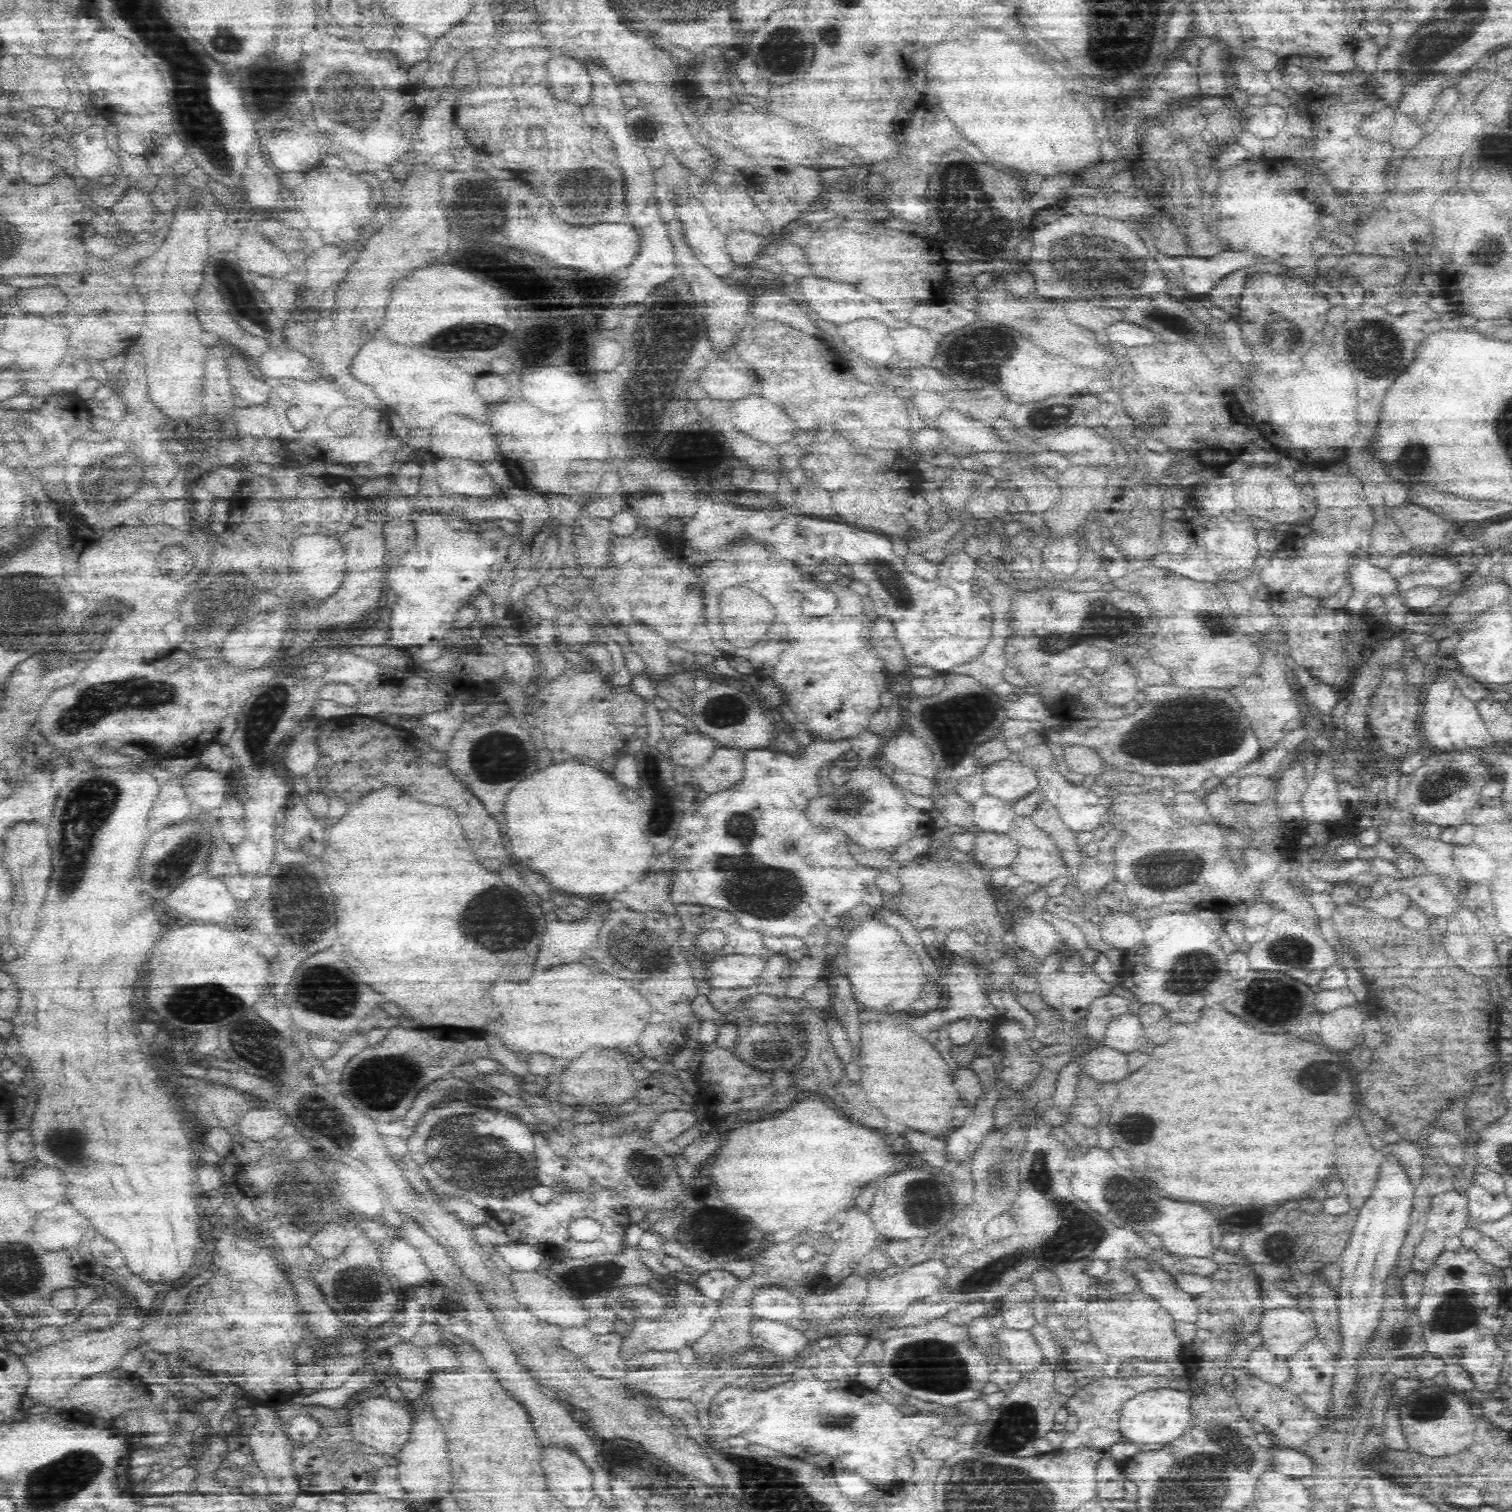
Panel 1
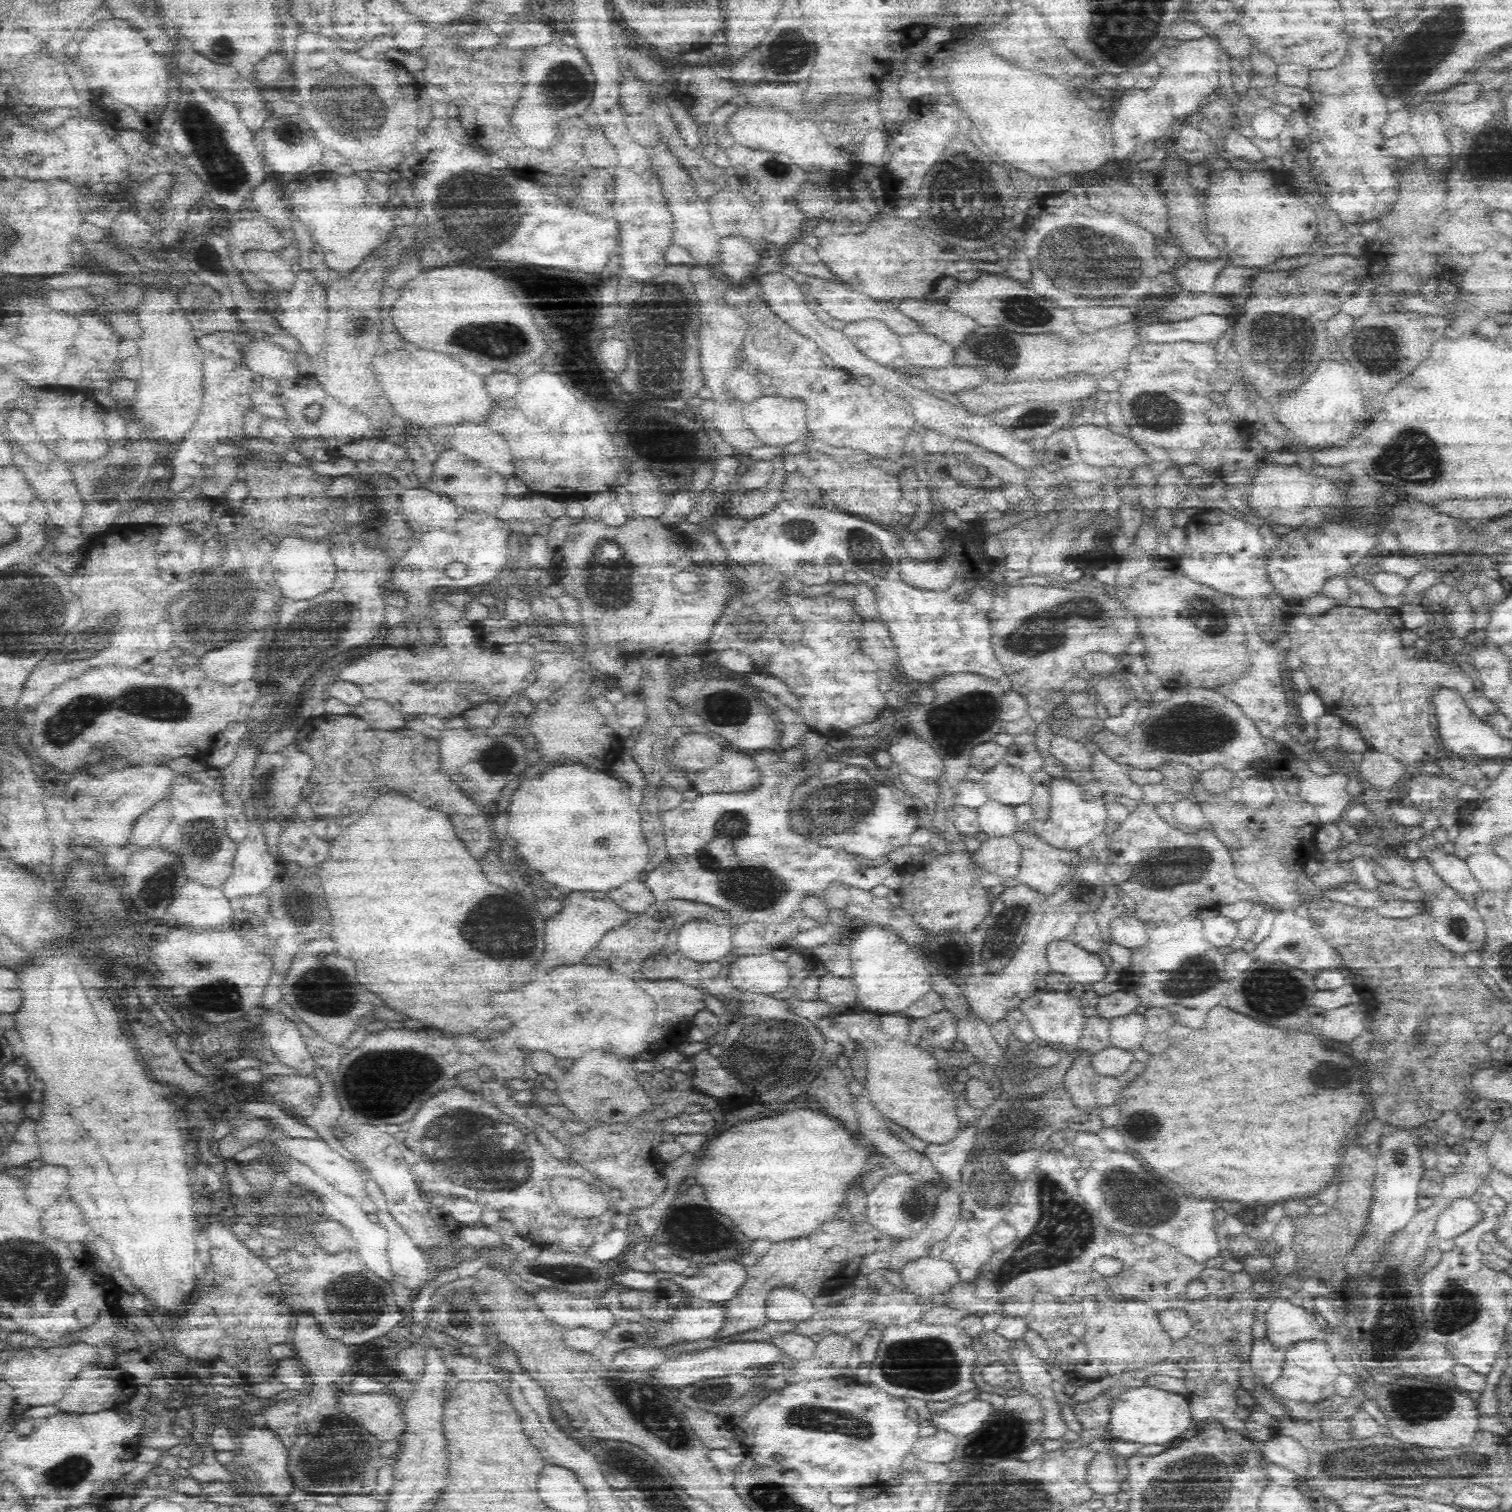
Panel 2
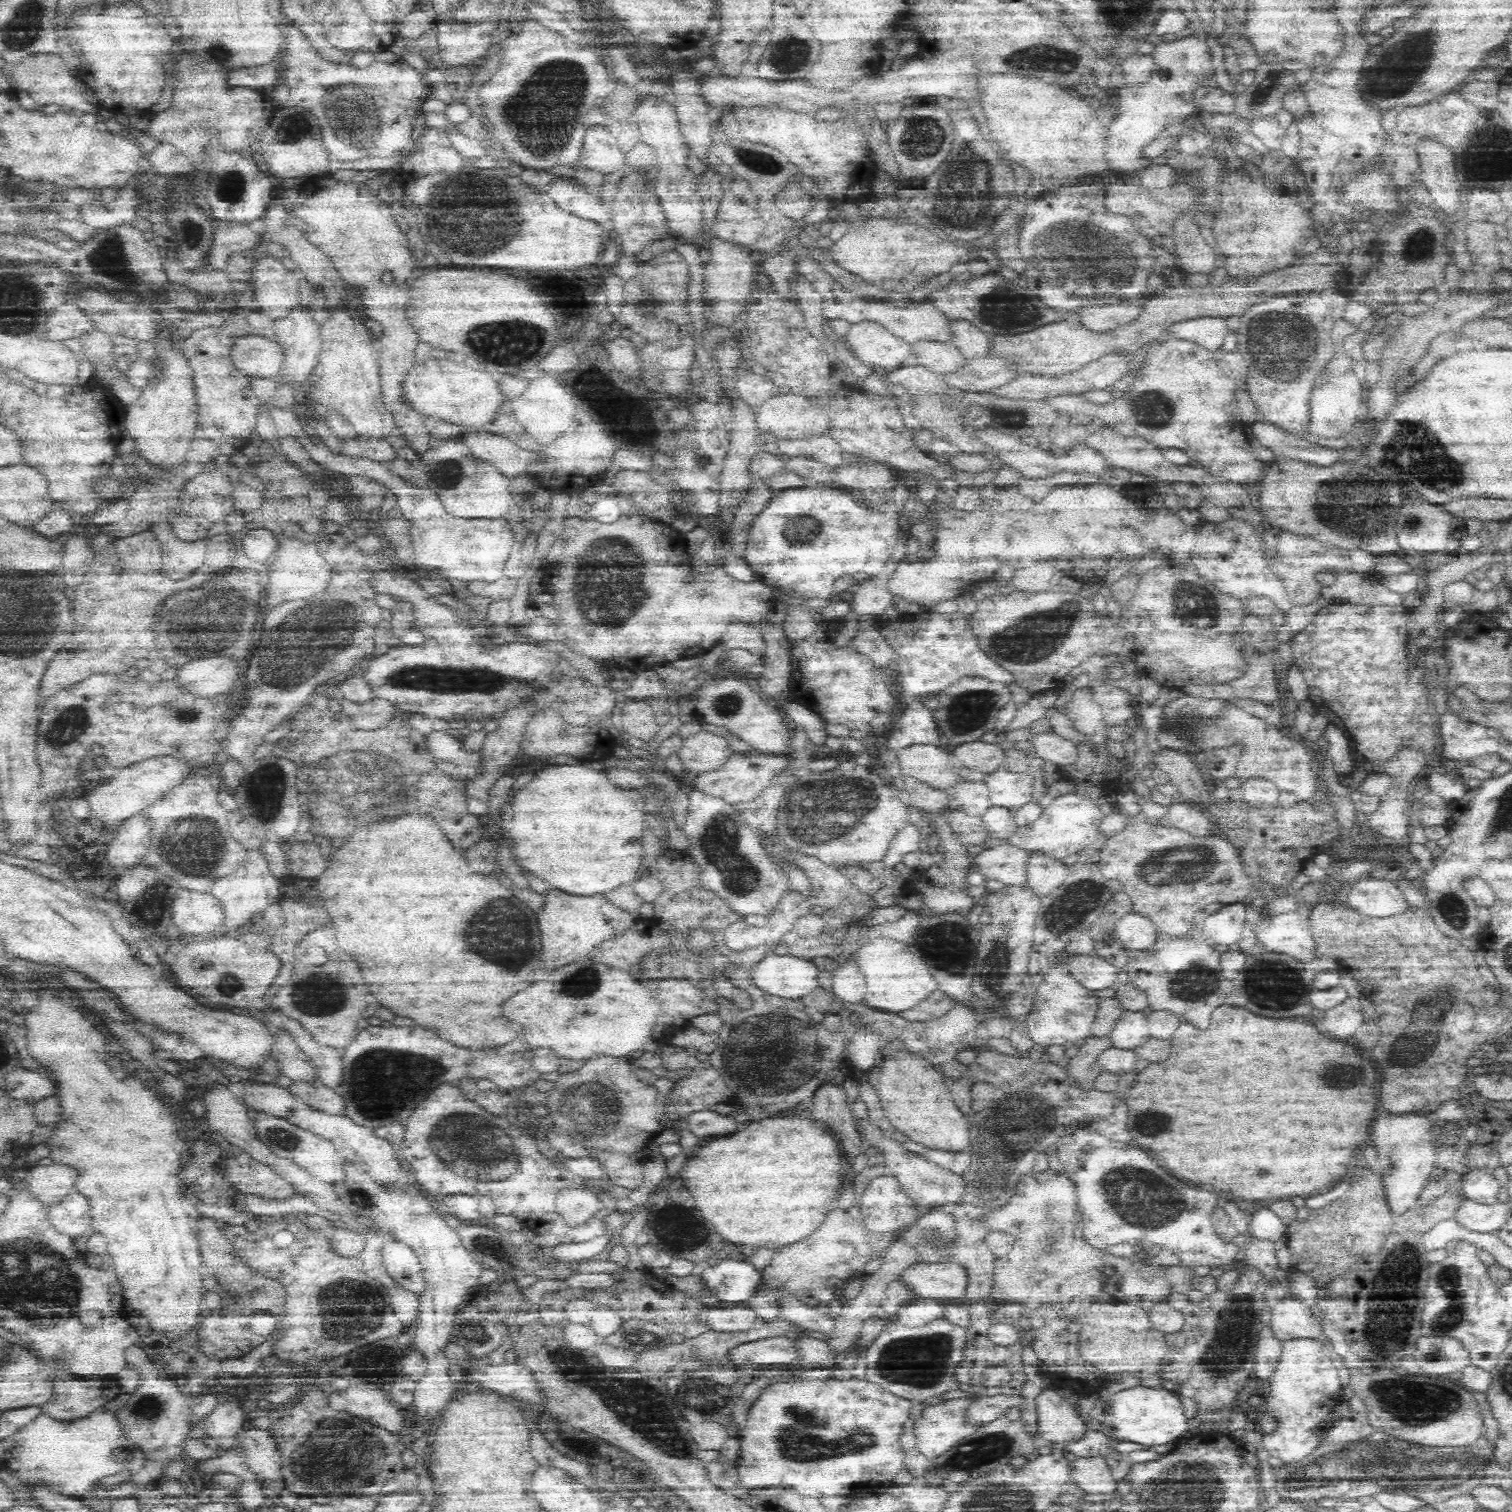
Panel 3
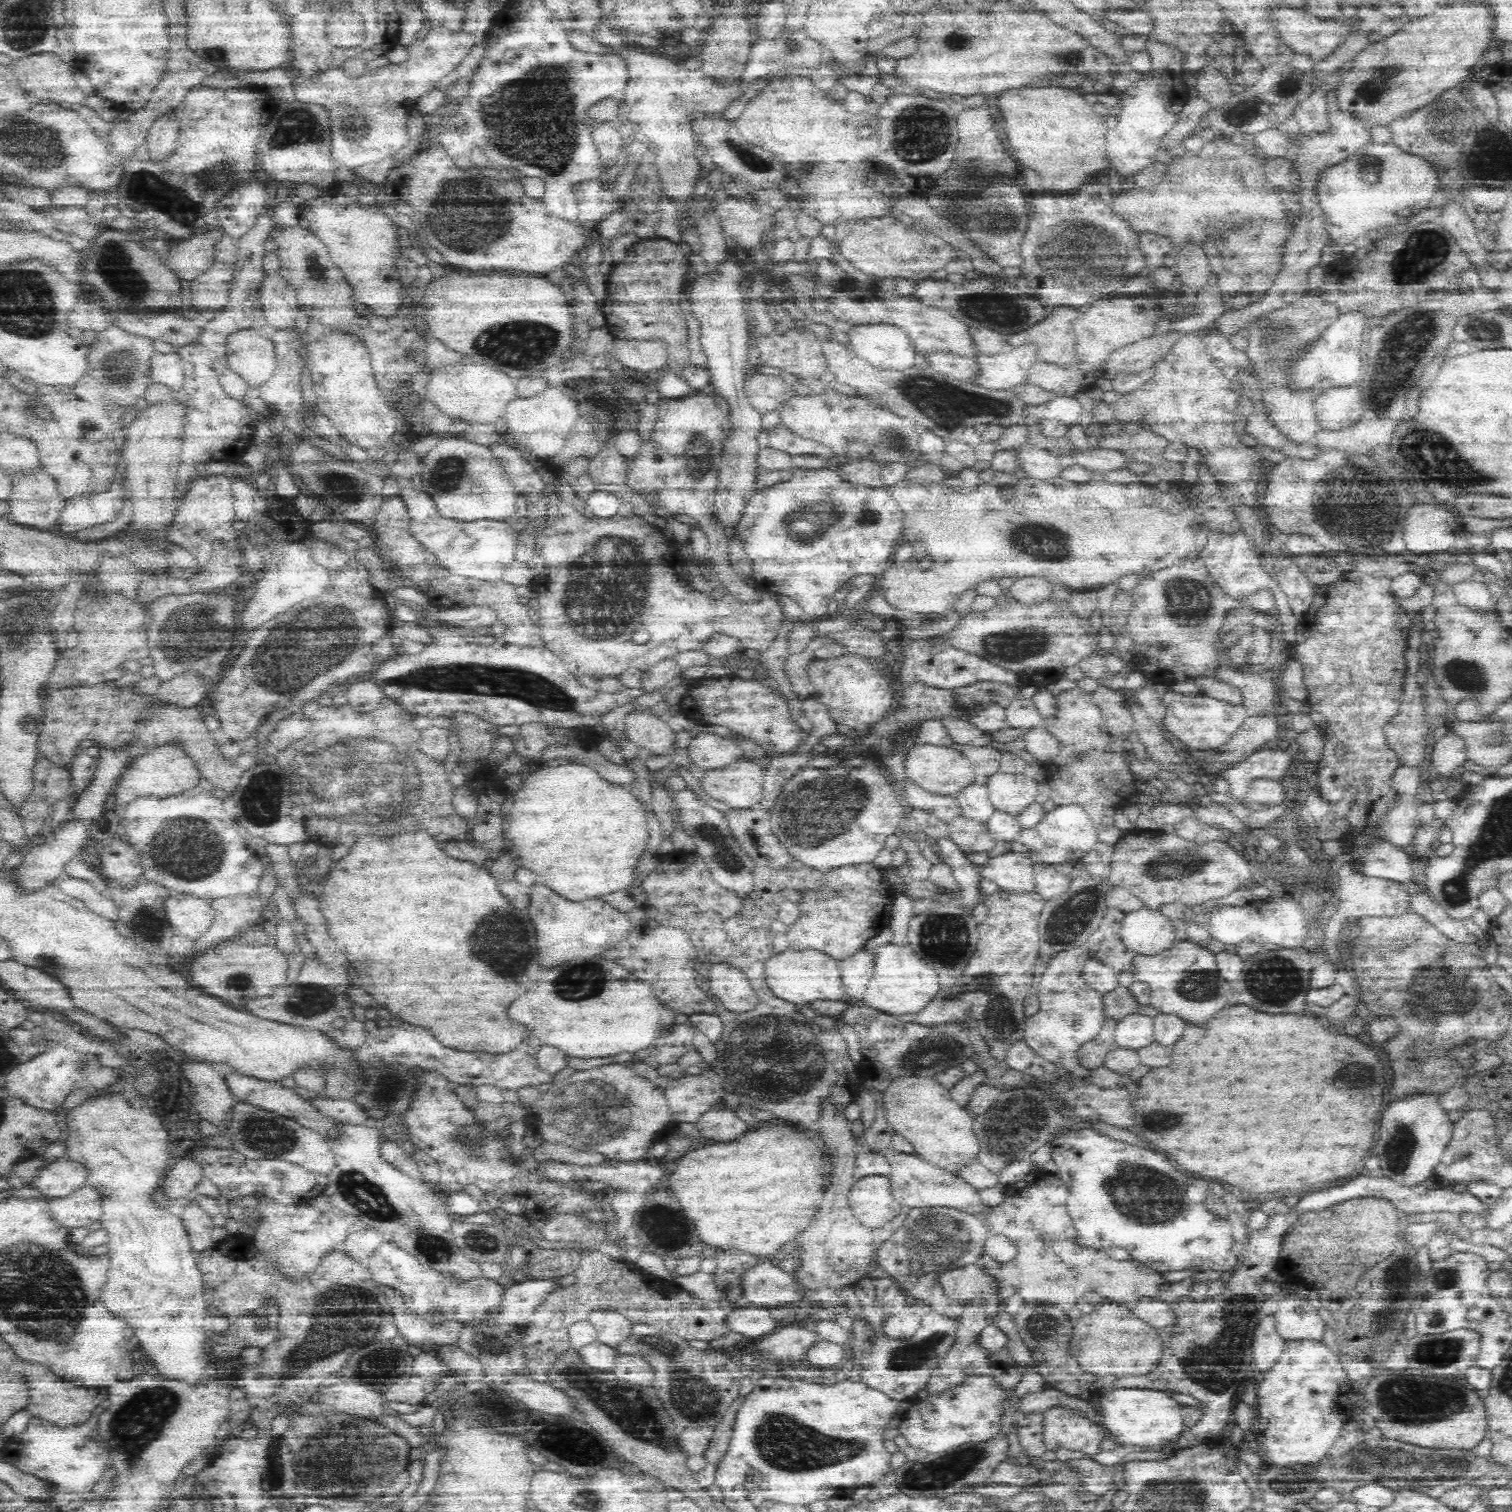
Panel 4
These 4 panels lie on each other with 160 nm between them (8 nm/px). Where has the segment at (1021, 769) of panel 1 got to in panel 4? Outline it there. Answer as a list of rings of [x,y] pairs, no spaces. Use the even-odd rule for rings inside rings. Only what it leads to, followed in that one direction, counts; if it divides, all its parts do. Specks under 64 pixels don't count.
[[[996,772],[987,780],[989,799],[995,810],[1017,817],[1036,800],[1038,783],[1024,774]]]

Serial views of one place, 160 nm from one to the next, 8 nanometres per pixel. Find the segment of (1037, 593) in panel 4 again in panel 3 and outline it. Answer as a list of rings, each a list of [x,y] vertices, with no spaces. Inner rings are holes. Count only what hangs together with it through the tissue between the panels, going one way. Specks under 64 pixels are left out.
[[[1048,561],[1015,570],[1010,582],[1016,590],[1023,592],[1046,592],[1058,589],[1062,576],[1064,574],[1061,570],[1056,569],[1052,562]]]

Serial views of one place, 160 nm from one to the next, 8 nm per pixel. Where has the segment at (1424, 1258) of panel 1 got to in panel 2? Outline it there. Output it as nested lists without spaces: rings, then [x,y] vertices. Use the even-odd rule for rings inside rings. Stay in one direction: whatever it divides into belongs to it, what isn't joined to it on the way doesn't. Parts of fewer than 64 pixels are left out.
[[[1471,1198],[1453,1200],[1435,1222],[1427,1252],[1432,1247],[1438,1247],[1442,1240],[1454,1240],[1482,1220],[1481,1210]]]

